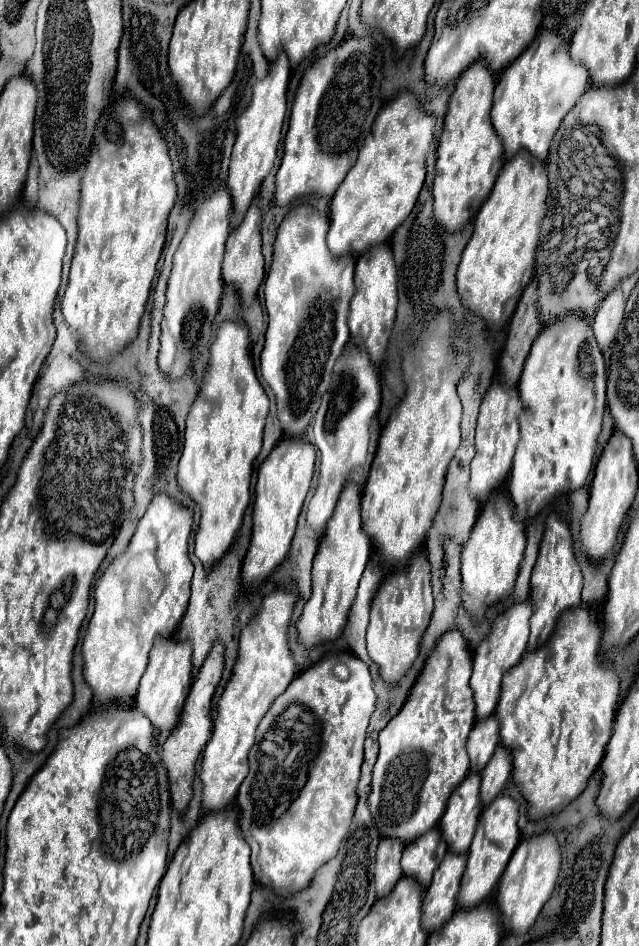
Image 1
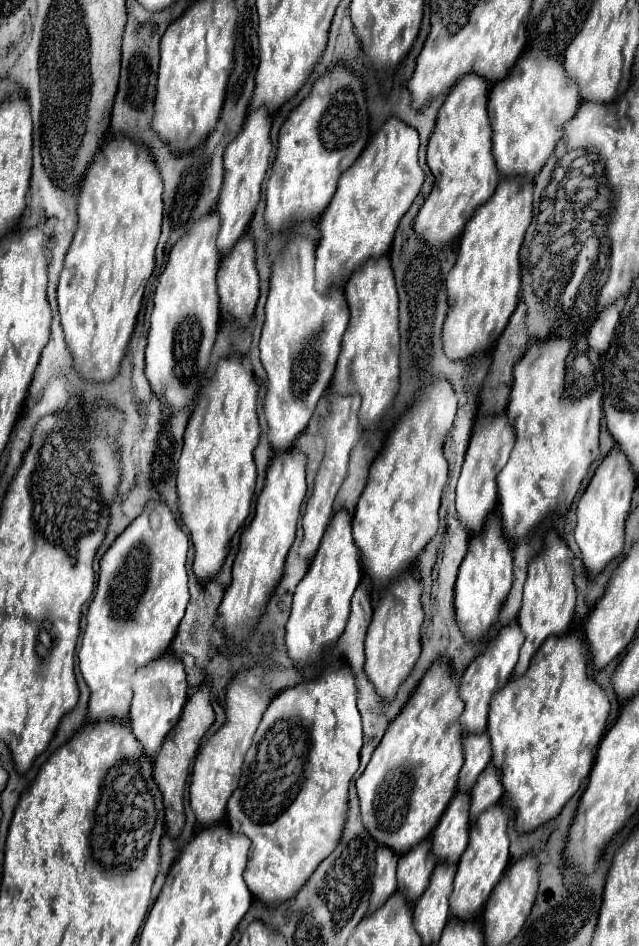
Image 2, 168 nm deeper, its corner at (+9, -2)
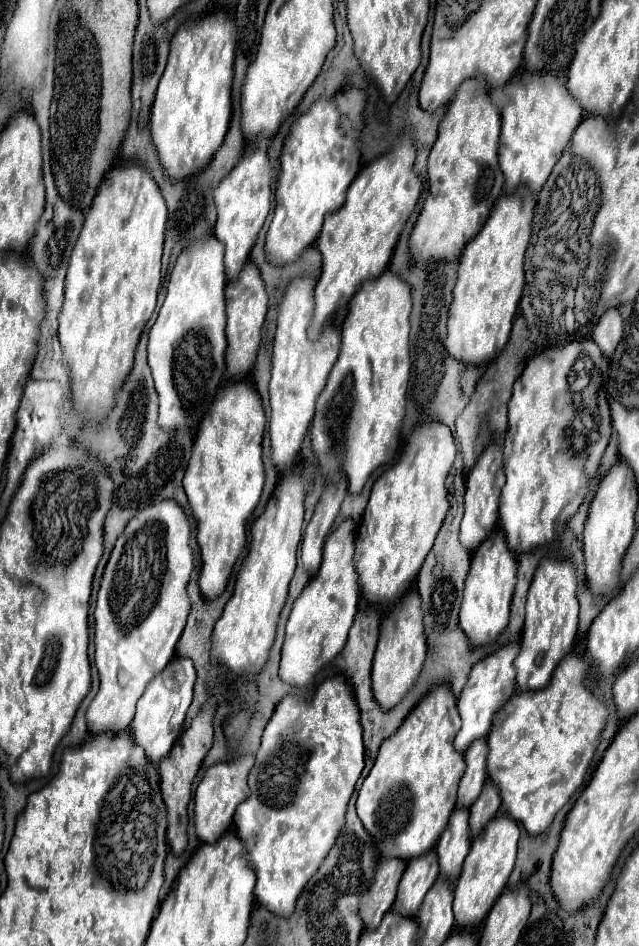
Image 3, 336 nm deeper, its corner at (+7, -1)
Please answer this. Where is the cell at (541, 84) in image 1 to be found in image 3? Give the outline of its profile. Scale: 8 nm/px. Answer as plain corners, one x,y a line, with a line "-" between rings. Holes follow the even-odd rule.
524,73
512,79
504,87
504,93
508,103
502,109
500,167
506,177
506,193
510,195
518,187
528,187
530,193
536,195
548,181
578,123
584,119
584,111
566,91
562,77
536,77
536,73

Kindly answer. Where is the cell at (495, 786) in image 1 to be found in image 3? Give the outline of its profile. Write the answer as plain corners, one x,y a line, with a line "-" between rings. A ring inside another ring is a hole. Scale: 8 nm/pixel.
486,781
484,789
482,789
482,795
470,807
470,831
472,831
472,837
482,833
484,825
496,815
498,807
500,807
498,789
494,787
492,781

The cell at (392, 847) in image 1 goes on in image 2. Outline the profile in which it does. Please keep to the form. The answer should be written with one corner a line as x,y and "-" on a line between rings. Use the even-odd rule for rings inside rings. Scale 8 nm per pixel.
378,846
376,850
376,872
372,880
372,894
370,894
370,914
378,910
386,898
396,890
396,862
398,854
386,846

